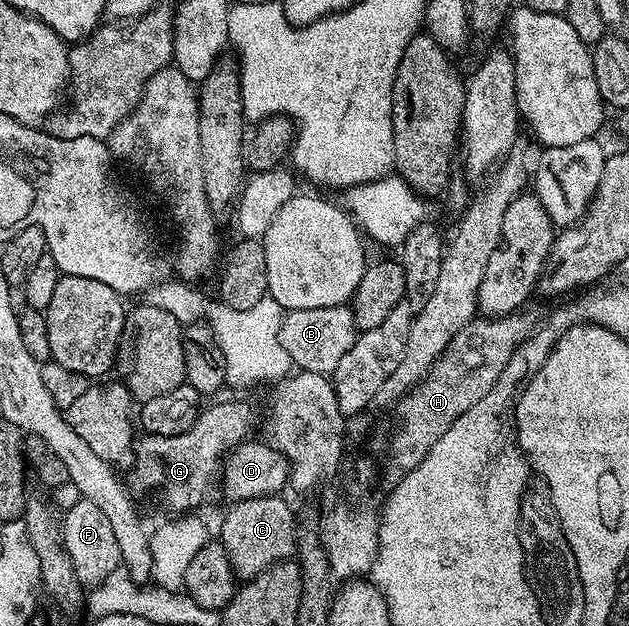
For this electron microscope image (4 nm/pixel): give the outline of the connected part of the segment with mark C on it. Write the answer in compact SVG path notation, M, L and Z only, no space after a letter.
M264 496L233 502L225 510L223 523L226 524L226 540L221 542L228 551L232 567L237 566L242 573L250 574L261 569L274 557L285 556L290 550L290 542L296 537L296 516L281 496Z

